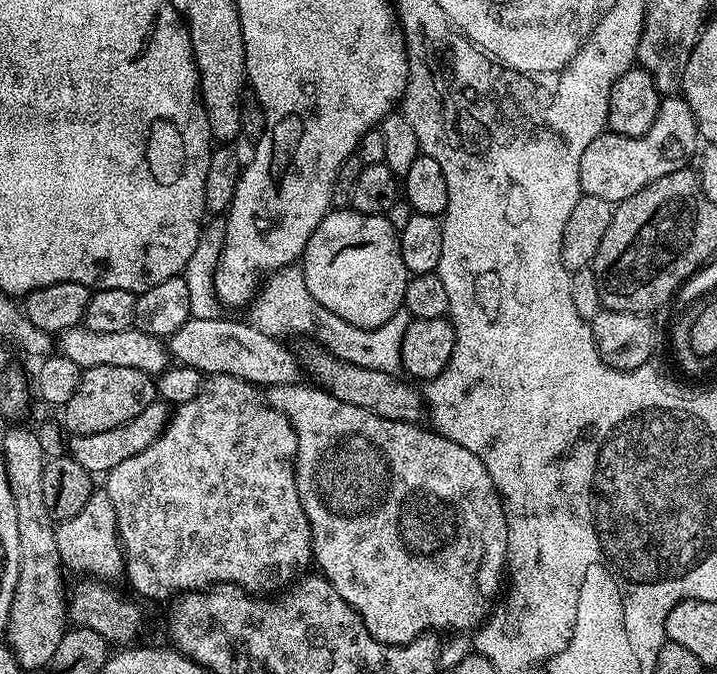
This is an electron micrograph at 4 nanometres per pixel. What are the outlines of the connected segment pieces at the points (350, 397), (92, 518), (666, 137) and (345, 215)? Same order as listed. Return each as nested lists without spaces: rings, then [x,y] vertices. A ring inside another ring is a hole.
[[[308,342],[304,349],[298,352],[299,362],[303,371],[313,376],[315,383],[334,398],[346,402],[350,406],[358,406],[362,410],[370,410],[382,418],[391,420],[405,420],[408,424],[415,424],[426,412],[426,401],[419,387],[413,386],[407,379],[392,373],[383,373],[381,370],[370,370],[349,360],[341,360],[333,352],[321,348],[315,342]]]
[[[93,491],[90,502],[74,514],[74,518],[62,520],[56,524],[56,541],[60,563],[65,569],[73,568],[85,577],[105,582],[116,582],[125,575],[124,547],[120,545],[118,518],[114,514],[114,502],[110,502],[107,491]]]
[[[665,95],[660,102],[658,118],[654,118],[654,126],[650,126],[646,134],[620,136],[608,130],[603,136],[594,138],[590,146],[586,146],[586,154],[582,154],[578,170],[581,193],[606,198],[606,202],[614,206],[621,204],[626,198],[638,194],[638,190],[650,186],[650,182],[658,182],[658,178],[666,178],[666,174],[674,174],[680,168],[689,167],[688,159],[697,155],[696,144],[696,119],[690,106],[683,95]]]
[[[332,210],[322,218],[320,231],[310,238],[302,257],[306,290],[330,314],[338,314],[346,322],[359,328],[376,328],[386,323],[398,310],[404,308],[404,295],[410,274],[402,258],[400,238],[390,226],[387,216],[371,216],[351,210]]]

